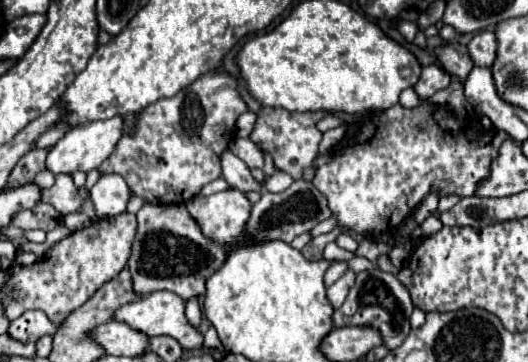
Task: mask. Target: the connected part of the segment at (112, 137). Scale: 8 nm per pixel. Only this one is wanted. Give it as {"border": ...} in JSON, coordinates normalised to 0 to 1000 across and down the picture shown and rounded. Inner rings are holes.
{"border":[[[218,320],[206,331],[184,331],[165,348],[134,354],[104,403],[97,403],[89,442],[85,442],[85,464],[97,470],[100,481],[138,481],[142,470],[153,470],[153,475],[180,470],[218,414],[218,398],[229,381],[229,359],[233,359],[229,320]]]}

